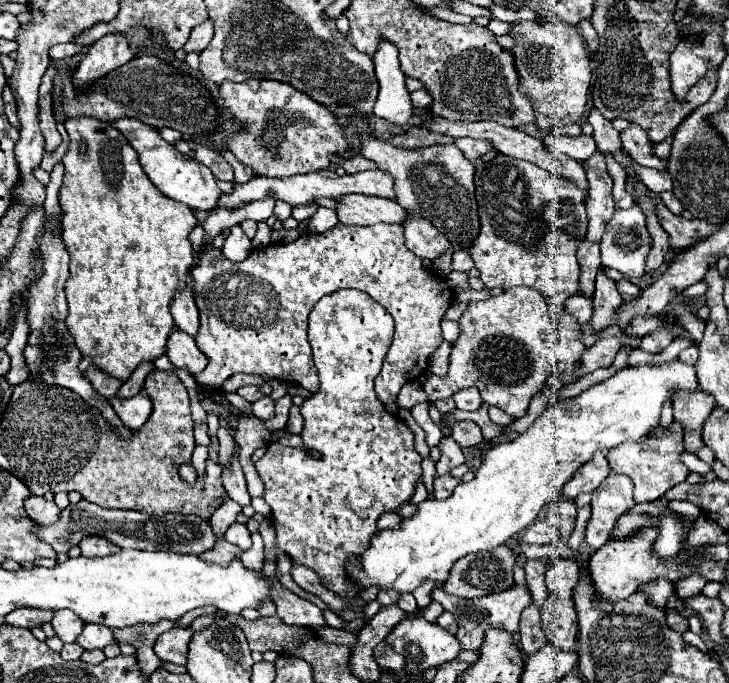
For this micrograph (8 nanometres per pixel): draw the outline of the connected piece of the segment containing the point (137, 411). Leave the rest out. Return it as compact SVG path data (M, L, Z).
M133 396L127 400L111 398L109 402L111 402L113 410L117 412L117 416L123 420L123 424L129 426L131 430L141 428L153 412L153 404L151 404L149 396Z

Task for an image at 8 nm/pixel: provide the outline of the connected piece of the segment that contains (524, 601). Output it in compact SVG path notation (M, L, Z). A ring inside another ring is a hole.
M513 584L513 588L507 588L503 592L497 594L487 594L481 598L457 598L451 594L445 594L443 588L433 588L431 598L437 600L447 612L451 612L457 622L459 622L459 630L457 630L457 640L461 642L463 648L467 650L477 650L483 642L483 632L485 628L493 626L493 628L505 628L511 634L519 632L519 620L521 620L521 610L527 608L533 600L531 600L531 592L527 590L527 586L519 586Z

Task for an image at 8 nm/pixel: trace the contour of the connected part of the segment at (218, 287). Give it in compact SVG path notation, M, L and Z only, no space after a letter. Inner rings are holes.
M337 224L335 228L331 228L331 230L323 232L323 234L311 234L311 232L307 232L307 234L301 234L295 242L269 244L269 246L265 246L265 248L253 250L245 260L241 260L241 262L237 262L237 264L233 264L233 260L225 260L223 252L221 252L219 248L213 248L211 242L207 242L207 244L201 248L197 260L199 260L197 266L191 270L193 286L195 286L193 296L195 296L195 304L197 304L197 308L199 308L199 316L201 316L201 330L197 332L195 342L197 342L199 350L209 356L207 368L205 368L201 374L197 374L197 378L195 378L201 388L221 388L221 384L223 384L229 376L243 372L243 374L261 376L261 378L265 378L265 380L277 378L277 380L285 380L285 382L297 382L297 384L303 386L305 390L317 392L317 390L319 390L319 376L317 376L317 368L315 368L313 358L311 358L311 346L309 346L309 342L307 342L307 316L309 316L309 312L313 310L313 306L319 302L319 298L323 298L325 294L331 294L331 292L341 290L341 288L355 288L355 290L367 292L373 300L377 300L381 306L385 306L385 308L389 310L389 314L393 316L393 320L395 320L397 340L391 344L389 352L387 352L387 356L385 356L383 368L381 368L379 376L375 378L375 394L377 394L377 398L383 400L383 404L393 404L393 402L397 400L397 394L399 394L401 386L403 386L405 382L411 382L411 380L419 378L419 376L427 370L429 356L431 356L431 354L439 348L439 344L443 342L443 334L441 334L441 328L439 328L441 318L443 318L445 310L447 310L447 308L451 306L451 302L453 302L453 292L451 292L451 290L447 292L449 286L447 286L445 282L439 282L433 272L429 274L429 270L423 268L421 258L413 256L413 252L409 252L409 250L405 248L405 234L403 234L403 226L401 226L401 224L373 224L373 226L345 226L345 224Z

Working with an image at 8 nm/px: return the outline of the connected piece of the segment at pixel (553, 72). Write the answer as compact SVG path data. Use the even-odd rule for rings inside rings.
M517 22L509 34L519 40L513 46L513 56L521 78L521 92L529 94L535 104L535 126L539 130L555 130L569 124L579 124L589 100L591 64L577 28L561 22Z

